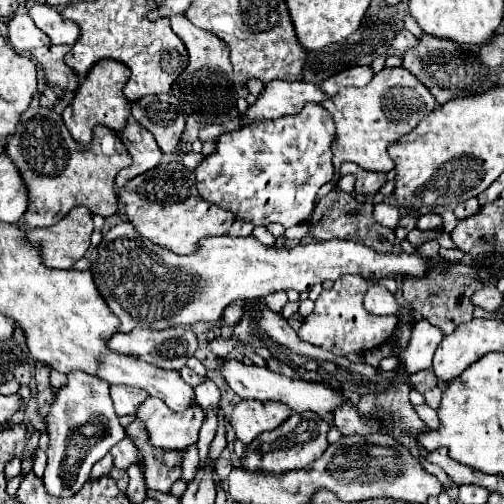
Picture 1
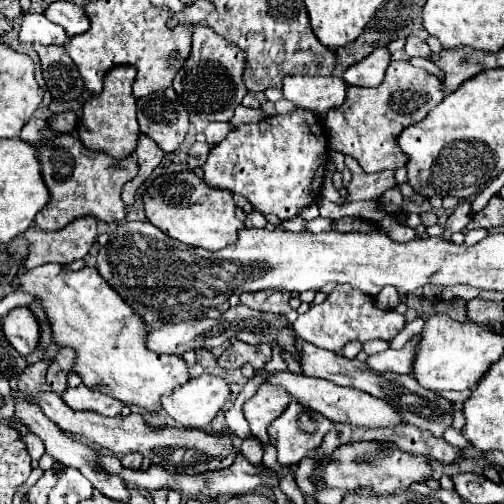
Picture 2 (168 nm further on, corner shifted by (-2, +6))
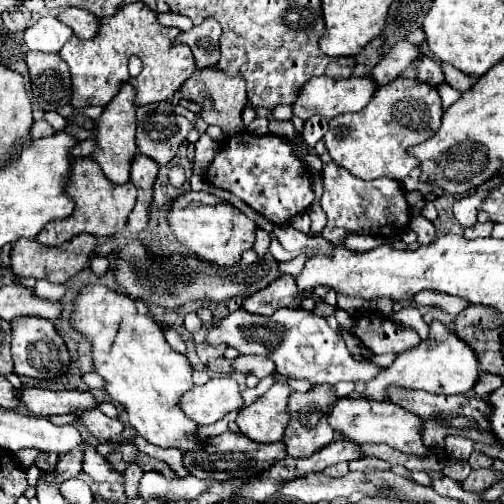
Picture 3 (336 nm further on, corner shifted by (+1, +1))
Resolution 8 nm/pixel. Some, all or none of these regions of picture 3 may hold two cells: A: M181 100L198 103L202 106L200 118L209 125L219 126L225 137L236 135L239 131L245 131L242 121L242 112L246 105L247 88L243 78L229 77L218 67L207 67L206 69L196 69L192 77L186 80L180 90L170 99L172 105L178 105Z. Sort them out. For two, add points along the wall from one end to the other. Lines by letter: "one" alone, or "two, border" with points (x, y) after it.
A: one

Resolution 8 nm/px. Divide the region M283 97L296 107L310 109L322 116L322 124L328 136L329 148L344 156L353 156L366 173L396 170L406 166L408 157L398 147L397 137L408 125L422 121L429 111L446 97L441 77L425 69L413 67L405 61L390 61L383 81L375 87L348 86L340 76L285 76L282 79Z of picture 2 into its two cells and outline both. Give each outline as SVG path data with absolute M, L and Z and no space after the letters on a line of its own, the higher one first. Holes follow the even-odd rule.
M390 61L383 76L383 81L375 87L348 86L344 104L333 108L322 116L322 124L328 136L329 148L344 156L353 156L366 173L378 173L386 170L396 170L406 166L408 157L398 147L397 137L408 125L422 121L429 111L439 105L446 97L446 90L441 77L425 69L413 67L405 61Z
M285 76L283 97L296 107L324 116L330 109L344 104L348 85L340 76Z

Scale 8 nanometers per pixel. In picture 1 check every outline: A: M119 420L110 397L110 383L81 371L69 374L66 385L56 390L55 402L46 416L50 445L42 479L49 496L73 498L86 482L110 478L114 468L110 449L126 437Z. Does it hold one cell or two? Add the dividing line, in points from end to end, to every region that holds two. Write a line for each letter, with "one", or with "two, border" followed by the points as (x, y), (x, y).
A: two, border (109, 452), (92, 465), (87, 473), (88, 481)

